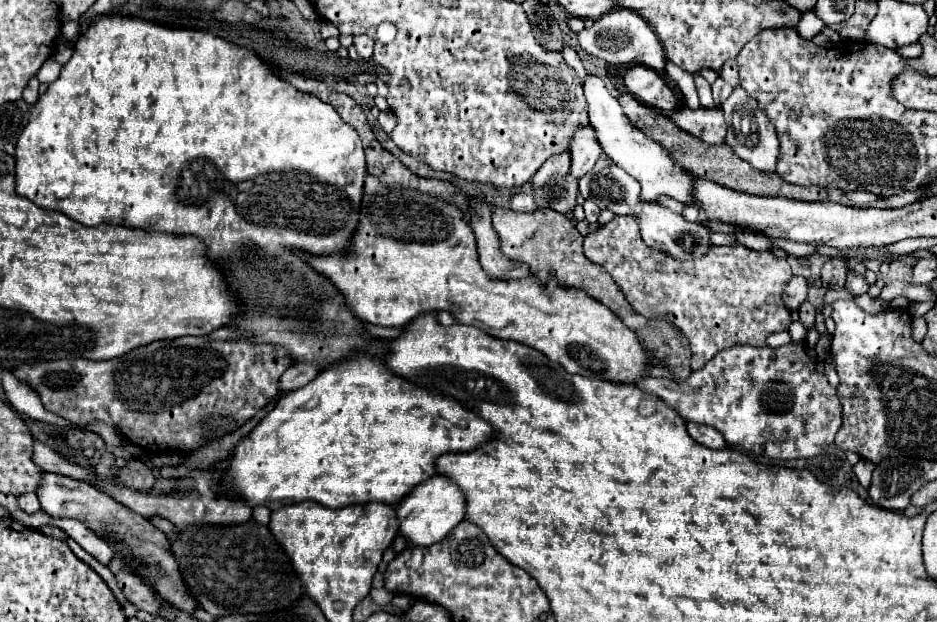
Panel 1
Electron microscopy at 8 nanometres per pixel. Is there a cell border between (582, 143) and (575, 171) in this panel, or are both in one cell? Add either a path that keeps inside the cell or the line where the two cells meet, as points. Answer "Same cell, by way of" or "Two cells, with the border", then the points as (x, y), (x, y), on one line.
Same cell, by way of (582, 157)

